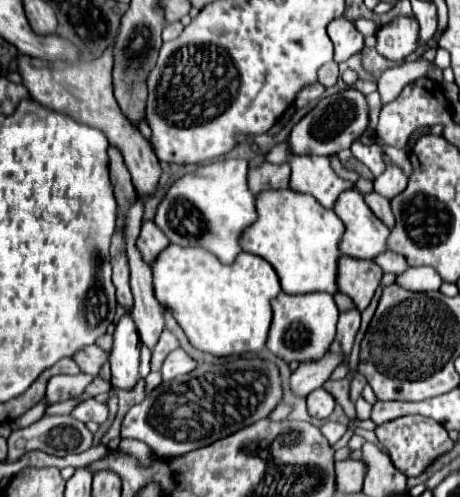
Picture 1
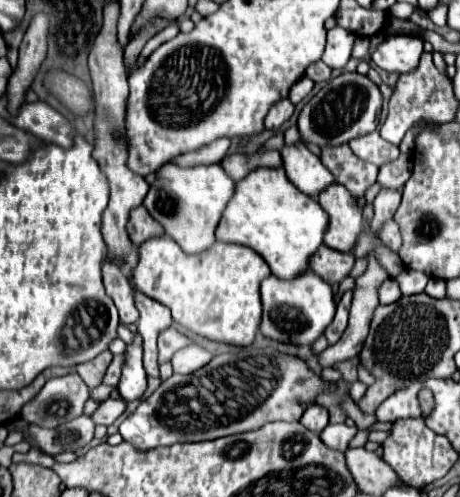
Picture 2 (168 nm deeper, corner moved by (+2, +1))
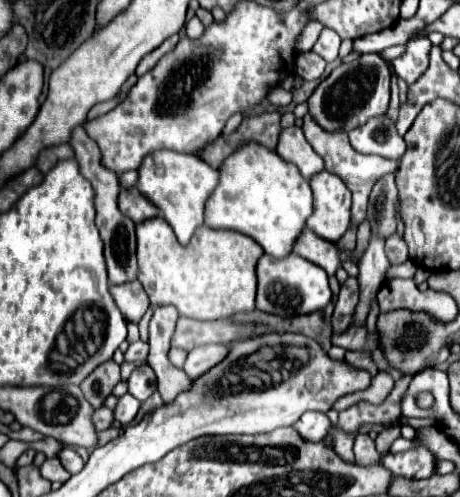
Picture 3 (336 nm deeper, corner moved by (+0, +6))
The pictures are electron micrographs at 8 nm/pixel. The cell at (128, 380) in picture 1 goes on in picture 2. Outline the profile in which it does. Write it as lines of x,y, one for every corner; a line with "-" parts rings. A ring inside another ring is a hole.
134,333
132,343
124,351
124,365
118,391
126,401
140,399
146,391
146,371
142,367
142,337
138,337
138,333

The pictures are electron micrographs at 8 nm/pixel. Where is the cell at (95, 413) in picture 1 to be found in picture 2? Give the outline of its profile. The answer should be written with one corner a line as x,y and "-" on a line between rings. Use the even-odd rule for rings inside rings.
106,399
98,405
98,409
92,413
92,421
96,425
112,425
126,409
126,401
122,399

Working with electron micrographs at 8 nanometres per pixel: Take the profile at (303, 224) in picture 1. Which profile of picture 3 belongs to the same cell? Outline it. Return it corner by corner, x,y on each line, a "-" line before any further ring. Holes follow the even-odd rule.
256,142
236,148
218,168
220,180
204,204
204,224
214,230
236,230
254,238
264,252
282,258
292,246
312,214
312,192
298,168
284,162
274,150

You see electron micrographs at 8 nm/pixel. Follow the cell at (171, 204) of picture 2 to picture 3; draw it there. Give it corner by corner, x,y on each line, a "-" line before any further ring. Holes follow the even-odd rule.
160,150
148,154
138,168
138,182
136,188
150,198
150,202
160,210
166,222
172,226
174,234
178,236
180,244
188,244
192,234
204,222
204,202
210,196
212,188
216,188
218,170
204,164
194,154
180,154
172,150

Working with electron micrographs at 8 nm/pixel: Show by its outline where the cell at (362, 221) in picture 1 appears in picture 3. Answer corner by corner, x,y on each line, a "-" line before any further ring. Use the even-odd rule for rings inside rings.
318,172
310,178
314,194
314,212
306,226
324,240
336,242
350,226
352,194
346,184
332,172

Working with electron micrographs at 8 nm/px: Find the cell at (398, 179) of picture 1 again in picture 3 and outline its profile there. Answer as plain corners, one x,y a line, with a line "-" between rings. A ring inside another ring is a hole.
376,236
370,238
370,246
368,246
366,254
362,256
358,268
360,268
360,274
358,274
360,302
358,302
358,308
354,314
354,324
364,326
368,310
370,310
370,300
380,290
380,284
384,282
386,268
390,268
388,258
384,256
384,240
380,240

